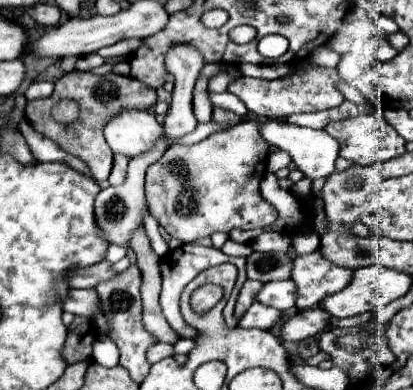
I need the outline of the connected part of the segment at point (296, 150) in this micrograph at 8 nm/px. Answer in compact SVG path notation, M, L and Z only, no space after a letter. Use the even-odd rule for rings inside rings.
M260 119L260 135L264 137L264 141L280 151L286 151L294 163L296 169L300 169L310 181L320 179L320 177L328 177L334 171L334 161L338 157L338 141L334 137L330 137L324 129L308 129L308 127L298 127L298 125L290 125L286 121L278 121L278 119Z

